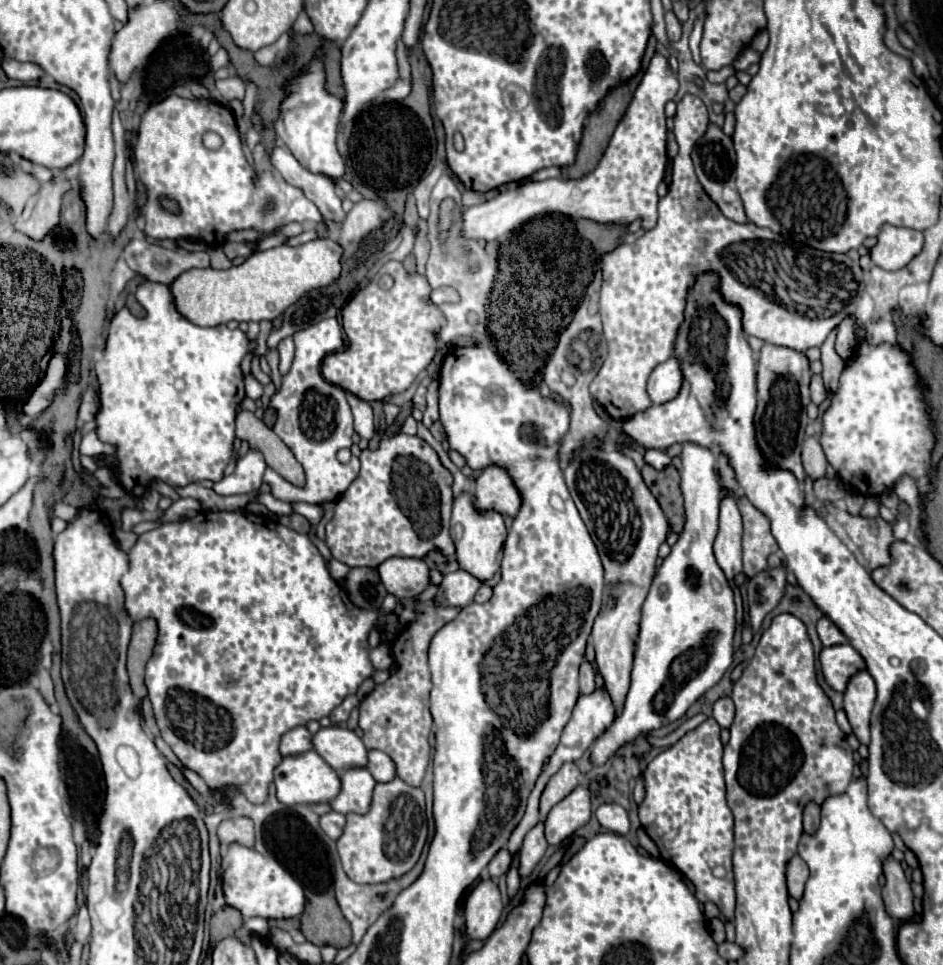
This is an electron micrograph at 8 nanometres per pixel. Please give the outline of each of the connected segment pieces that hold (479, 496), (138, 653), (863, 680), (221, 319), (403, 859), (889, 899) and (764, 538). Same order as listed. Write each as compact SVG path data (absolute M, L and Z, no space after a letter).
M487 466L475 482L475 504L481 510L497 510L515 516L521 508L521 494L509 472L501 466Z
M147 618L133 624L133 636L131 636L129 652L127 652L127 674L129 674L133 696L139 700L147 696L143 674L145 674L145 664L151 658L151 652L155 646L155 638L157 638L155 620Z
M859 670L843 694L843 710L861 744L869 744L869 716L875 704L875 680L867 670Z
M331 238L325 240L311 240L307 244L301 244L297 248L291 246L277 246L265 252L251 254L241 266L231 266L229 270L213 270L213 268L193 268L183 272L183 276L175 278L175 284L171 284L171 294L175 300L177 312L199 326L217 326L227 324L229 320L237 322L261 322L261 320L275 320L285 308L289 308L293 302L297 302L307 290L321 288L325 284L331 284L339 272L341 272L341 246L333 242Z
M399 776L395 780L377 784L367 814L347 814L347 822L341 838L337 840L339 858L345 874L359 884L375 884L397 878L409 872L427 840L427 818L425 818L425 796L421 788L405 784Z
M887 858L883 864L883 872L887 880L883 886L883 902L885 902L887 914L897 922L911 920L915 916L913 894L901 864L895 862L893 858Z
M741 496L739 512L743 516L743 572L751 578L767 568L767 556L777 550L769 520L751 502Z

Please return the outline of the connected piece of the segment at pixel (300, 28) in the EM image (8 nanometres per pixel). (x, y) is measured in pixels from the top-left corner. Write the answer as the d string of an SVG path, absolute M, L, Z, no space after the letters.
M301 12L301 16L295 20L295 24L293 24L293 34L301 34L301 36L309 36L313 32L313 26L311 26L311 22L309 22L309 18L307 18L307 14L305 12Z

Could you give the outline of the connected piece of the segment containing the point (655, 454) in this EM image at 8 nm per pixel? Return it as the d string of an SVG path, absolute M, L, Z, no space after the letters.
M645 450L645 464L651 464L657 470L663 470L671 464L671 458L661 450Z

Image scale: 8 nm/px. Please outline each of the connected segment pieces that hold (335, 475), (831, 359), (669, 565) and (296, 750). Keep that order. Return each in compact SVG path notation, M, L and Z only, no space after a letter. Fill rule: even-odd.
M337 318L321 320L319 324L307 326L293 334L295 358L287 374L281 378L279 390L269 398L269 406L277 412L277 422L273 426L275 434L291 448L297 462L305 470L305 486L295 486L283 478L265 478L271 486L271 494L285 502L309 502L323 504L329 500L339 500L341 494L359 474L359 458L352 458L348 464L339 464L335 454L341 448L351 446L353 436L353 416L347 404L345 390L327 382L321 376L321 364L327 354L343 348L343 328Z
M831 334L825 342L825 346L821 346L821 362L823 362L823 384L827 388L827 392L835 394L839 388L839 376L843 372L843 362L841 358L835 354L835 348L829 346L835 342L835 334Z
M683 444L681 462L683 462L681 492L685 498L687 522L683 532L679 534L677 544L671 548L671 554L663 560L661 568L657 570L651 590L643 602L641 632L637 638L633 672L631 672L631 688L621 716L617 716L611 728L605 730L595 740L595 746L591 750L593 764L605 764L613 756L613 752L625 742L679 720L709 688L713 688L721 680L721 676L729 670L733 662L735 600L733 600L733 590L729 588L725 574L721 572L713 556L713 540L715 540L715 532L719 530L719 504L721 504L719 482L713 472L715 456L711 454L711 450L701 448L697 444ZM681 656L685 656L683 664L673 664Z
M297 726L297 728L289 730L289 732L285 732L281 736L281 742L279 742L281 756L301 754L301 752L307 752L311 748L313 748L313 744L311 744L311 732L305 726Z

